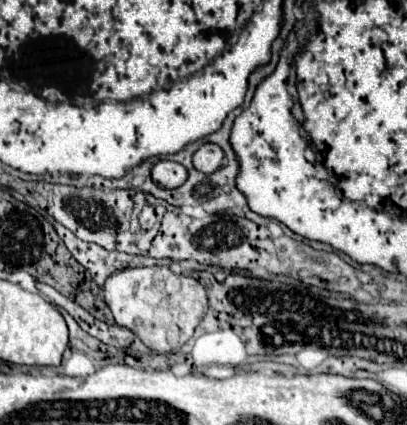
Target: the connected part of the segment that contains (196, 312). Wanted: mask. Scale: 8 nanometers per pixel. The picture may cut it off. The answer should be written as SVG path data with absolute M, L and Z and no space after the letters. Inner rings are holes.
M165 266L121 270L109 276L103 294L117 324L135 332L153 352L179 350L191 338L191 328L195 332L197 324L207 314L205 288L195 278L173 274Z

